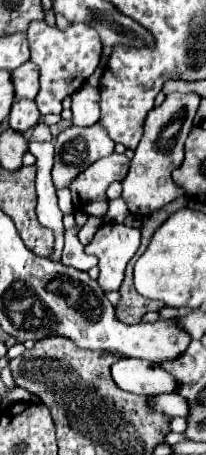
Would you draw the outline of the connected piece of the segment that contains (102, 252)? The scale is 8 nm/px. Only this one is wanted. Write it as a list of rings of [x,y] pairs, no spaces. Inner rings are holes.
[[[104,222],[92,242],[84,246],[86,254],[98,258],[98,284],[102,290],[118,290],[124,280],[124,268],[140,246],[140,230],[124,224]]]

